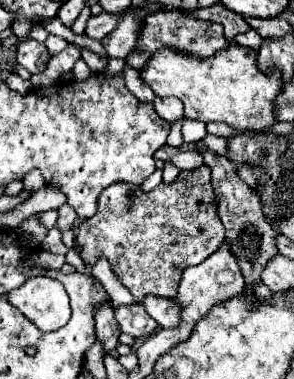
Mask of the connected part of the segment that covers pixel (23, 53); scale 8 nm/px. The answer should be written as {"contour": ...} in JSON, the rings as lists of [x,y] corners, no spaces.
{"contour":[[[24,39],[18,43],[16,61],[30,73],[42,73],[48,63],[48,49],[44,43],[34,39]]]}

